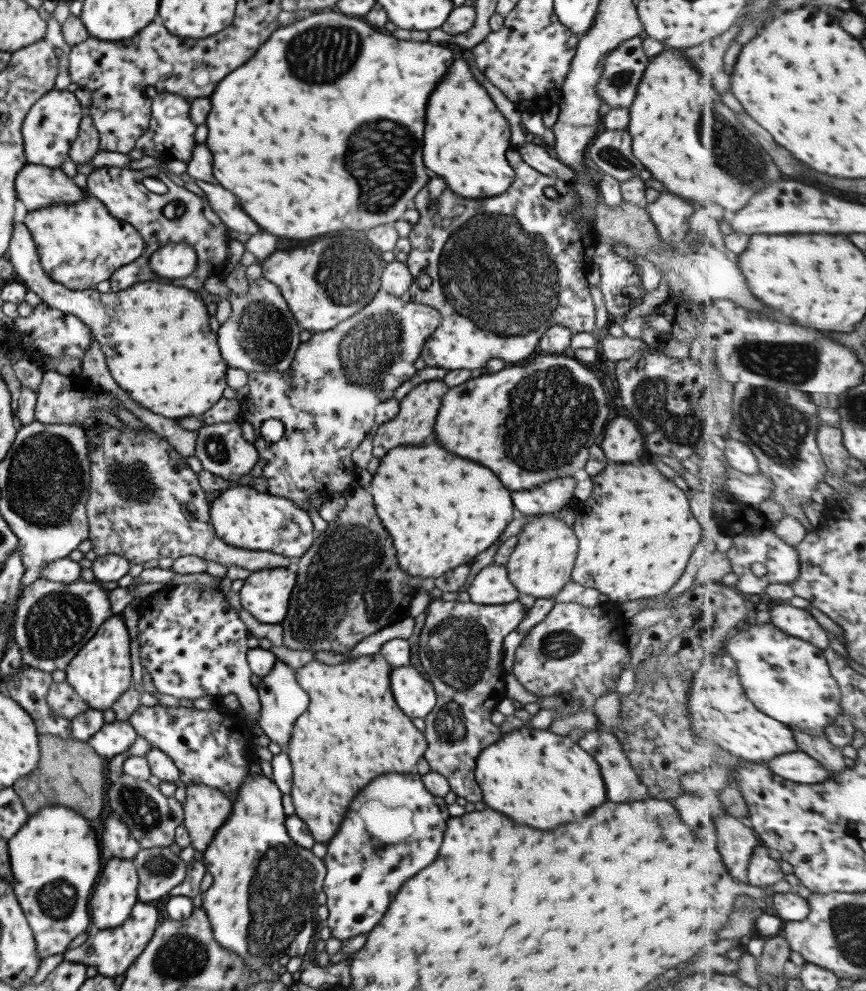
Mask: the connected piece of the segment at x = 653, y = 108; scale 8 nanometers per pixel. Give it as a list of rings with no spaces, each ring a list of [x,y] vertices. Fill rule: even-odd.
[[[677,50],[661,52],[659,56],[649,58],[644,70],[628,108],[626,131],[631,137],[633,156],[643,165],[643,169],[663,184],[663,190],[694,206],[720,204],[732,215],[745,208],[769,183],[778,182],[781,178],[779,166],[763,150],[759,140],[741,124],[737,114],[723,104],[721,94],[717,94],[713,86],[713,78],[711,86],[705,86],[705,78],[701,78],[691,62]]]

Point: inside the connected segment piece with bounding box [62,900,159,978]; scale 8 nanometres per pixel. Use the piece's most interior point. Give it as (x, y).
(110, 951)

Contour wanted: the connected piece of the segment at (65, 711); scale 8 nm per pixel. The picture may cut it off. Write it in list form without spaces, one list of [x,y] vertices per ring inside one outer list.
[[[54,683],[49,685],[46,701],[48,707],[63,719],[72,719],[88,709],[87,703],[66,683]]]

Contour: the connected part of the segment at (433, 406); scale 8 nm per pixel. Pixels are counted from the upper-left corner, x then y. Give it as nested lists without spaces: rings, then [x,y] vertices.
[[[442,379],[425,381],[417,384],[415,388],[409,390],[398,403],[398,413],[387,422],[380,424],[372,438],[372,456],[381,460],[384,454],[390,450],[401,446],[401,444],[411,444],[417,446],[425,442],[429,434],[433,434],[433,420],[441,404],[441,396],[447,392],[447,386]]]

